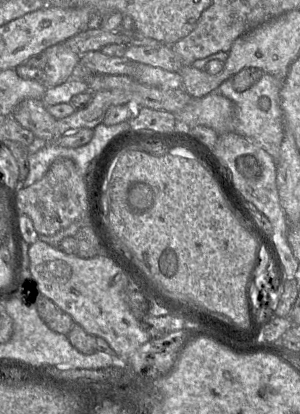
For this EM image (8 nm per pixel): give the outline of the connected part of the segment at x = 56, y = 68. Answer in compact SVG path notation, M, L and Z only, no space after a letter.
M64 42L55 44L45 51L46 65L45 87L60 85L74 77L74 69L78 65L81 55L74 52Z

